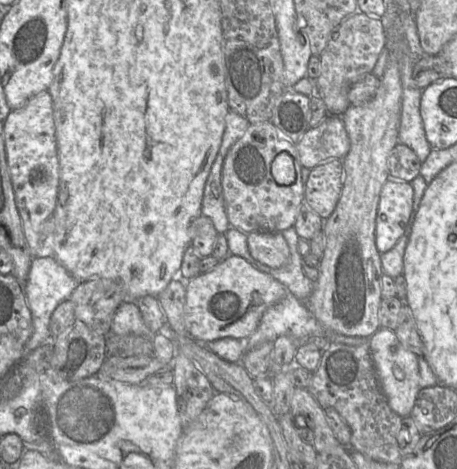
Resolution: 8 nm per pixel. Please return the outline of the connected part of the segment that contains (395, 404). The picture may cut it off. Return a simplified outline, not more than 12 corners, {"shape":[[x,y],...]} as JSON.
{"shape":[[379,328],[369,348],[381,389],[399,416],[420,388],[419,357]]}

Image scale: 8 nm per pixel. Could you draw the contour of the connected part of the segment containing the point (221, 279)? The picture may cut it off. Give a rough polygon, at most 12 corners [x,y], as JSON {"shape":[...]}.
{"shape":[[244,258],[186,281],[188,334],[248,338],[290,292]]}

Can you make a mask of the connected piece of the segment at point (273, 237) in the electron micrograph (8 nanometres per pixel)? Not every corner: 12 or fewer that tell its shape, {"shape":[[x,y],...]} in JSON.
{"shape":[[280,232],[249,233],[251,256],[278,269],[289,262]]}

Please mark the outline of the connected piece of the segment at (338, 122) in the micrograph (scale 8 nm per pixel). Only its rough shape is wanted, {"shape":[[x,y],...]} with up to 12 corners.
{"shape":[[329,114],[295,143],[302,167],[343,159],[350,140]]}

